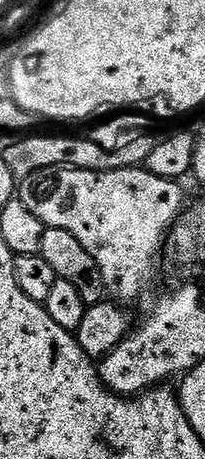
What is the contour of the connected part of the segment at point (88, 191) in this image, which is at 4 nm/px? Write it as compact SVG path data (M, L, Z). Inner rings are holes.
M129 166L123 170L41 170L32 176L21 179L17 197L34 213L42 225L52 228L64 228L64 232L72 232L84 248L88 248L92 260L100 264L104 272L106 293L111 299L127 304L142 294L142 289L154 278L154 261L158 253L163 253L164 243L173 231L174 223L183 213L182 190L178 182L164 180L160 176L152 176L144 168Z

